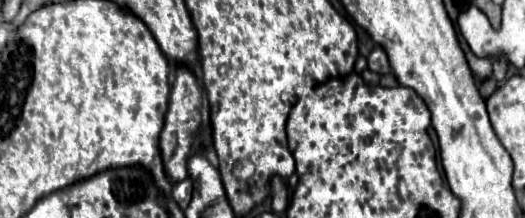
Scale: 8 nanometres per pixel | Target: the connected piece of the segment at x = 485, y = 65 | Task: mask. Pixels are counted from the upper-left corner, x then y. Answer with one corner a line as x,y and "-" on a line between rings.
464,48
464,52
466,52
466,60
470,64
470,70
472,70
472,74
476,76
478,82
484,82
486,78
492,76
492,64
490,64
490,60
476,58
468,48

